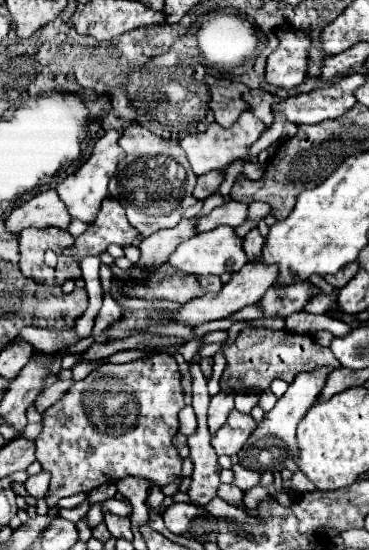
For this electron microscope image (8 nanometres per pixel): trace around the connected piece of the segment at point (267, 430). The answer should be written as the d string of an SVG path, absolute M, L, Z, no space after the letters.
M315 369L313 373L299 373L295 377L295 381L289 385L287 393L277 399L275 407L269 413L265 413L263 421L257 425L257 429L249 435L249 441L243 445L243 449L239 453L239 463L245 469L259 471L259 473L265 473L265 471L275 473L275 471L283 471L283 469L289 469L293 473L297 471L297 439L295 439L297 425L299 425L301 417L305 417L307 409L313 403L317 403L321 389L325 387L325 381L331 371L333 369Z

